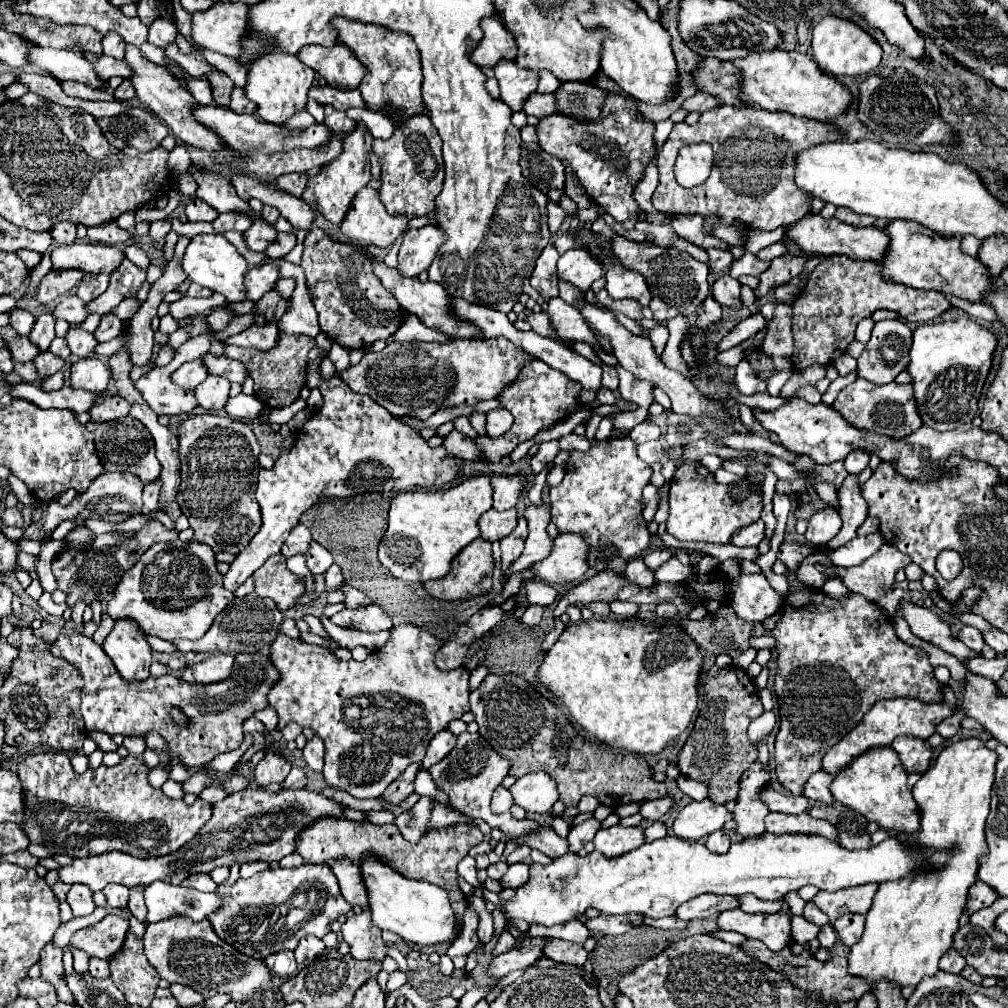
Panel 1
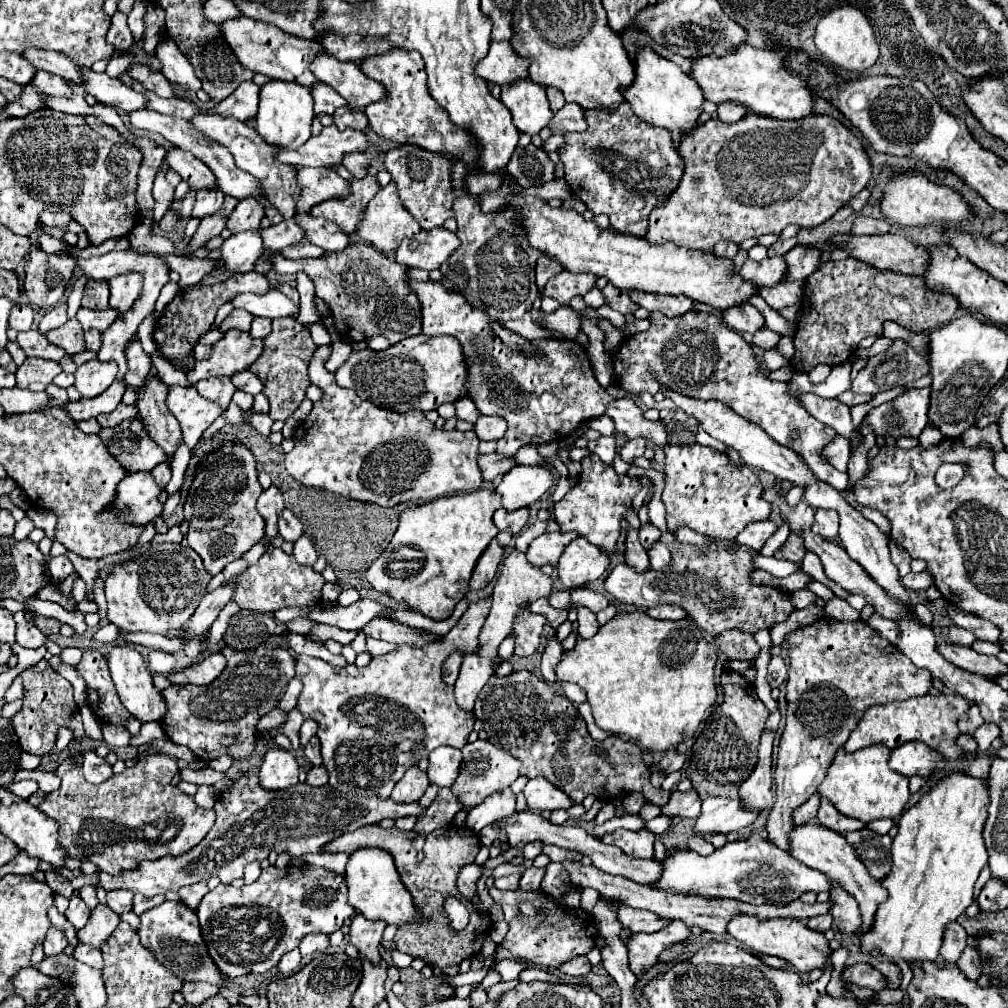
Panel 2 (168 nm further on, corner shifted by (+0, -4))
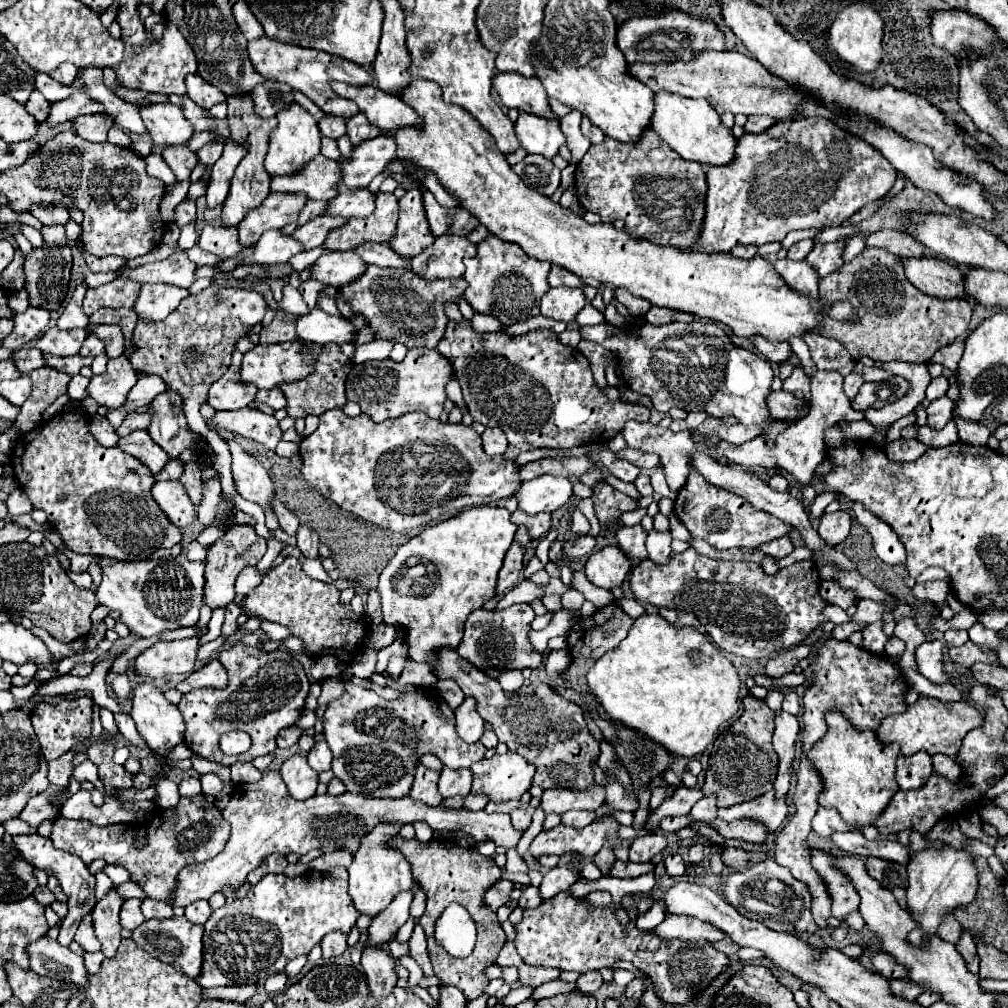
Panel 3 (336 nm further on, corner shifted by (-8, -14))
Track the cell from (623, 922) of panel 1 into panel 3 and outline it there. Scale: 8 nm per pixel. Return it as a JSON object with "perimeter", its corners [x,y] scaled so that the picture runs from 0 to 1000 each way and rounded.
{"perimeter":[[[661,909],[655,919],[649,921],[651,929],[659,933],[685,933],[685,935],[694,935],[694,933],[716,933],[718,927],[704,919],[702,915],[696,915],[688,909]]]}

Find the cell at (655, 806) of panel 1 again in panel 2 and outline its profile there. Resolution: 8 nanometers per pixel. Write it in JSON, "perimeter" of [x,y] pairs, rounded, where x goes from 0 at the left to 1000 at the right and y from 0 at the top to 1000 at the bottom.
{"perimeter":[[[687,782],[683,786],[673,786],[669,784],[667,790],[665,790],[665,796],[663,796],[663,802],[657,802],[657,808],[669,812],[669,810],[675,810],[675,812],[692,812],[694,808],[694,790],[692,786]]]}

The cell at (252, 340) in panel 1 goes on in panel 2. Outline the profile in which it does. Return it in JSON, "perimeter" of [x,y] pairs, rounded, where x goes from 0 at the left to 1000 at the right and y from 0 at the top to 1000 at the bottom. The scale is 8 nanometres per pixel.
{"perimeter":[[[252,315],[250,325],[248,325],[248,333],[250,333],[250,335],[264,335],[266,329],[268,329],[268,325],[270,325],[270,319],[268,319],[268,317]]]}

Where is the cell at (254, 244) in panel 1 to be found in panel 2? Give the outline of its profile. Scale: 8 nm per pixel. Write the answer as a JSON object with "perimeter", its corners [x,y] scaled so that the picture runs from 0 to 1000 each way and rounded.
{"perimeter":[[[280,218],[274,224],[258,228],[258,232],[260,232],[260,238],[262,238],[264,246],[274,248],[274,250],[278,250],[280,246],[290,244],[290,242],[302,238],[302,234],[304,234],[302,226],[298,226],[294,222],[294,218]]]}

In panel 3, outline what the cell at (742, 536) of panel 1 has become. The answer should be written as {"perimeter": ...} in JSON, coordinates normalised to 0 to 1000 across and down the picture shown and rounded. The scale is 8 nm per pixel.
{"perimeter":[[[776,532],[776,534],[768,534],[766,538],[760,538],[760,540],[752,542],[752,546],[760,548],[760,550],[764,550],[768,554],[776,554],[776,552],[784,550],[788,546],[788,542],[786,542],[786,538],[784,538],[782,532]]]}

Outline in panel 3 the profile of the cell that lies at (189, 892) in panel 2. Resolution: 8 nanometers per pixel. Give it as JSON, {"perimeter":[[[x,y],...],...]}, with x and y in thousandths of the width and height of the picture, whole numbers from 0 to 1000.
{"perimeter":[[[198,893],[198,895],[187,897],[183,909],[185,909],[188,915],[192,915],[192,917],[202,917],[202,915],[206,913],[208,905],[210,905],[210,901],[208,901],[206,893]]]}

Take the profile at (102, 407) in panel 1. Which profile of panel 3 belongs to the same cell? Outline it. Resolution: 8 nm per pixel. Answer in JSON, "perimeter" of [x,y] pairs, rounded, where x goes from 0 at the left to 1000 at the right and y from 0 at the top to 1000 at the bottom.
{"perimeter":[[[131,409],[125,413],[125,417],[115,425],[115,431],[117,433],[125,433],[133,427],[145,427],[149,423],[149,413],[145,409]]]}

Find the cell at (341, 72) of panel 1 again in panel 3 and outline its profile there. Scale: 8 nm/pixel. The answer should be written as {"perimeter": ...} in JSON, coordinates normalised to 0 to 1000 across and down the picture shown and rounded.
{"perimeter":[[[329,81],[329,89],[339,97],[349,99],[365,121],[379,131],[393,131],[393,127],[399,125],[417,125],[411,107],[375,85],[345,85],[343,81]]]}

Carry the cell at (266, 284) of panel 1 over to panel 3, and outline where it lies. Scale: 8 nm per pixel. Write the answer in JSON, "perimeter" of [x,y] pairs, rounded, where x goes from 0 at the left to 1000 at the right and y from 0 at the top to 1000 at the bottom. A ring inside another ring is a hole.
{"perimeter":[[[206,284],[198,292],[183,296],[183,300],[179,300],[179,304],[165,317],[161,317],[161,319],[137,319],[135,321],[135,327],[133,327],[135,349],[131,351],[131,363],[143,371],[157,371],[159,375],[163,375],[163,379],[167,381],[169,387],[173,387],[181,393],[183,413],[187,417],[187,423],[190,427],[198,429],[206,437],[208,444],[214,450],[212,464],[216,464],[216,468],[220,472],[220,488],[226,494],[230,494],[232,500],[240,508],[244,508],[246,512],[250,512],[254,516],[254,520],[252,520],[254,530],[260,534],[274,534],[282,540],[294,542],[294,534],[286,532],[282,526],[276,524],[276,526],[268,528],[264,524],[262,508],[256,500],[240,496],[240,492],[234,490],[230,468],[228,468],[228,460],[230,460],[228,446],[226,446],[224,438],[220,438],[214,429],[208,429],[204,425],[204,419],[198,413],[198,401],[204,399],[206,385],[214,377],[218,377],[222,367],[226,367],[226,363],[228,363],[228,351],[232,347],[232,339],[238,333],[244,333],[244,327],[248,323],[258,321],[266,306],[268,304],[266,304],[264,296],[254,288]],[[159,339],[163,345],[159,345]]]}

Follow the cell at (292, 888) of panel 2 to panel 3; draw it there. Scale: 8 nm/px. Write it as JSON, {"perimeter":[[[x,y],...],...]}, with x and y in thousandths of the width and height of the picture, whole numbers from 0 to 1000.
{"perimeter":[[[333,861],[329,865],[302,865],[300,869],[286,871],[282,867],[264,867],[246,887],[212,903],[202,921],[202,958],[196,970],[200,980],[214,978],[240,978],[246,974],[262,976],[266,968],[282,964],[286,952],[306,946],[325,925],[345,927],[353,917],[357,905],[345,889],[345,865]]]}

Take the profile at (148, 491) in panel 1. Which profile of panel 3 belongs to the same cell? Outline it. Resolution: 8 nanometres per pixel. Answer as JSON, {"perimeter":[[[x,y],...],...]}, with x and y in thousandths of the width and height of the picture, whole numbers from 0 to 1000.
{"perimeter":[[[169,456],[159,470],[155,470],[155,476],[175,476],[181,470],[181,458],[179,456]]]}

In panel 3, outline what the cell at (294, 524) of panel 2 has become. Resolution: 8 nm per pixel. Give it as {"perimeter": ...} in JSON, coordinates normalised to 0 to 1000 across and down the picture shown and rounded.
{"perimeter":[[[276,494],[272,496],[272,506],[274,506],[274,512],[276,512],[276,516],[278,516],[278,524],[280,524],[282,528],[286,528],[288,532],[294,532],[296,522],[298,522],[296,514],[294,514],[286,504],[282,504],[282,500],[280,500]]]}

